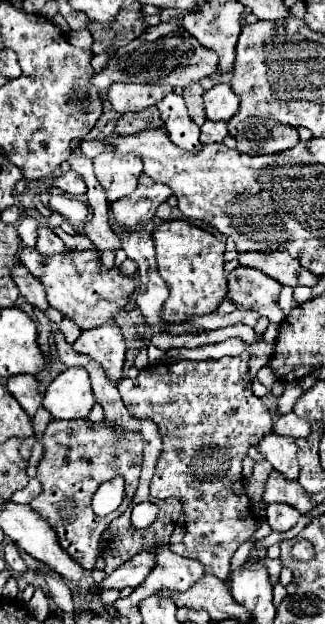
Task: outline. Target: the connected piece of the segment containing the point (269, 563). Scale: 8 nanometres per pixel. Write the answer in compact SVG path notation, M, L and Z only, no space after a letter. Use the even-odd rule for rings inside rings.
M249 558L249 560L259 560L267 572L269 572L269 578L271 578L271 584L275 586L279 582L279 572L281 572L281 560L269 560L269 558Z

